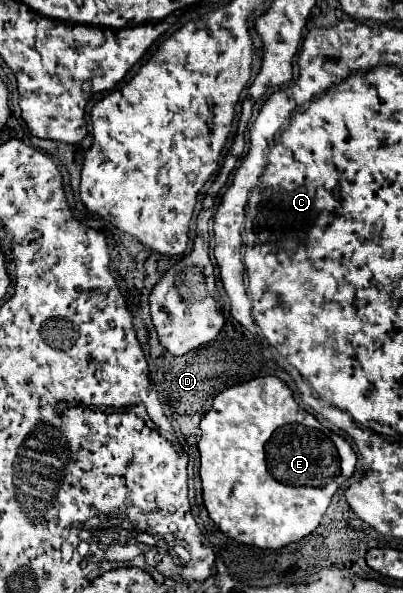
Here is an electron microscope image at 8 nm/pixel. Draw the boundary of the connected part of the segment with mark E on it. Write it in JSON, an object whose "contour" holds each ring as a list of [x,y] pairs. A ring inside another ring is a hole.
{"contour":[[[255,377],[251,381],[245,381],[245,383],[239,383],[239,385],[233,385],[229,389],[225,389],[223,393],[219,393],[215,399],[213,399],[213,407],[211,411],[205,413],[205,417],[201,419],[201,437],[199,437],[199,453],[201,453],[201,465],[199,465],[199,473],[201,473],[201,483],[203,483],[203,503],[205,503],[205,509],[209,513],[209,517],[213,519],[213,523],[231,539],[239,541],[239,543],[245,543],[245,545],[257,545],[257,547],[263,547],[263,549],[281,549],[289,543],[295,543],[295,541],[301,541],[303,537],[307,537],[321,521],[325,509],[329,507],[329,501],[333,497],[333,493],[353,475],[355,471],[355,463],[357,463],[357,455],[355,451],[351,449],[351,445],[341,439],[339,435],[335,435],[333,431],[329,431],[327,427],[323,427],[311,413],[307,413],[305,409],[301,409],[289,387],[277,379],[277,377]]]}

